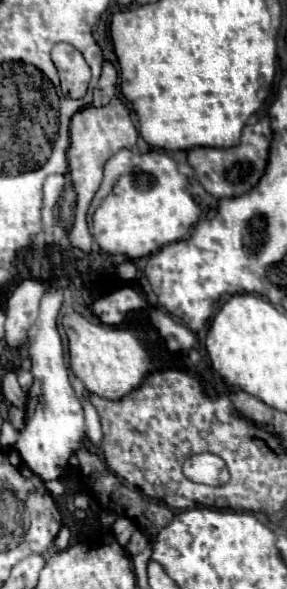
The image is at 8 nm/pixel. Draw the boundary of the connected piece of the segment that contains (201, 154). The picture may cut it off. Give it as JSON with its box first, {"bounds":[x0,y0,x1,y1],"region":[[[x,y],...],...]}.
{"bounds":[188,117,270,197],"region":[[[262,117],[254,125],[246,125],[240,137],[240,143],[230,149],[216,149],[216,147],[194,147],[188,151],[188,165],[194,169],[194,179],[214,197],[236,197],[250,191],[266,169],[268,147],[270,147],[270,119]]]}

